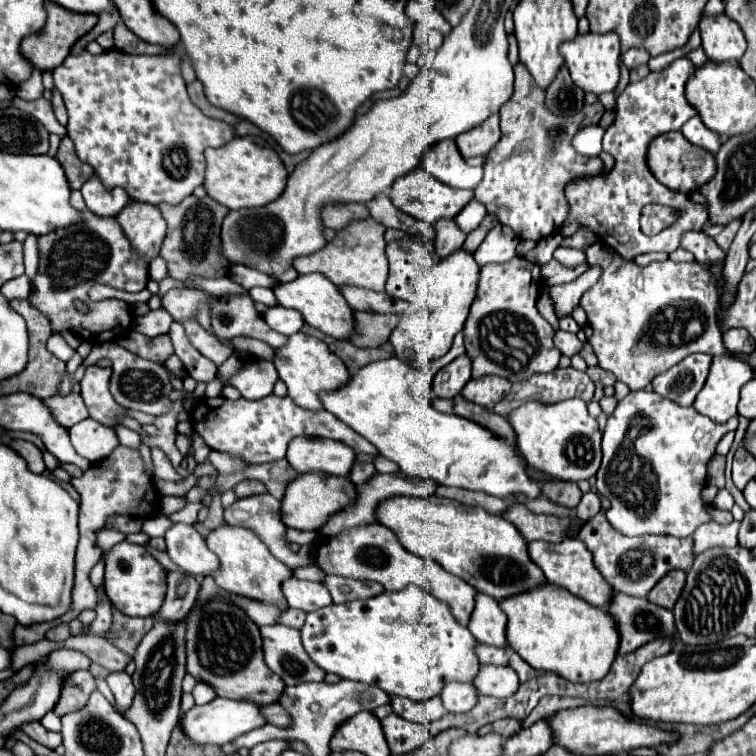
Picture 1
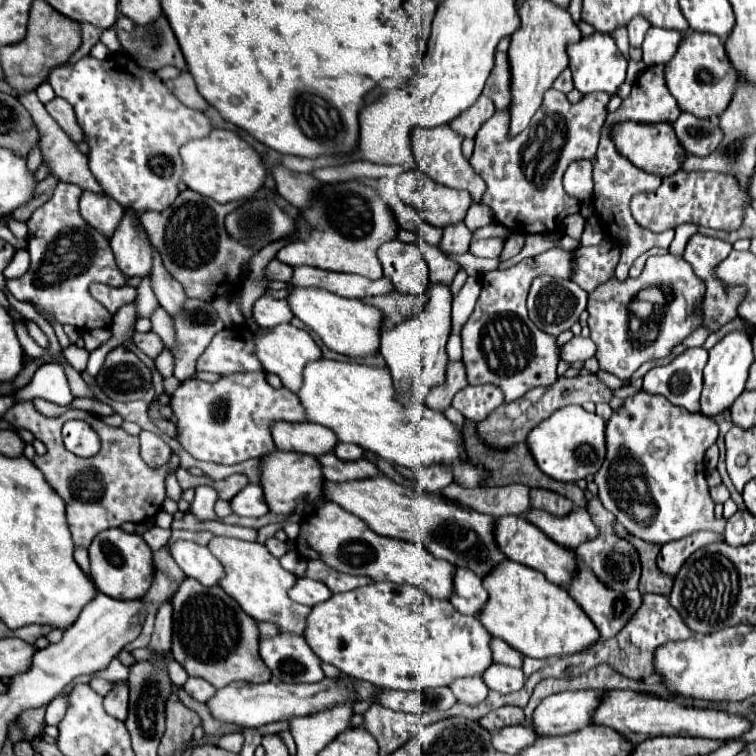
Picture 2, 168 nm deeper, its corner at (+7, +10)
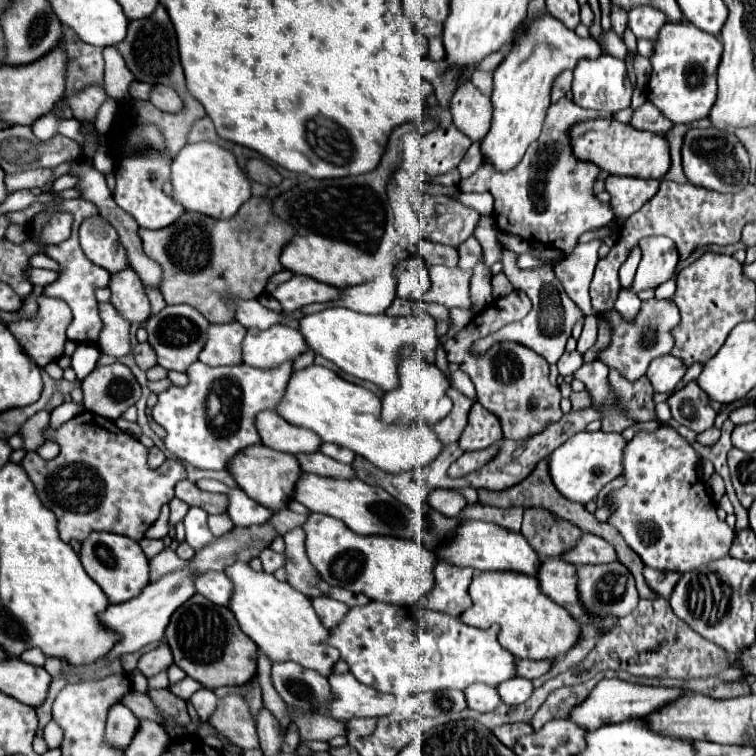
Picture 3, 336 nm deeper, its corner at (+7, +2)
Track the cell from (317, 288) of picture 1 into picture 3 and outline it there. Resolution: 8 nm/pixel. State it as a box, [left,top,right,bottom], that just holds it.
[300,307,438,391]

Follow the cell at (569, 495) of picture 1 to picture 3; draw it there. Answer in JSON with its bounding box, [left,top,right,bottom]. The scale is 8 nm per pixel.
[522,509,582,557]

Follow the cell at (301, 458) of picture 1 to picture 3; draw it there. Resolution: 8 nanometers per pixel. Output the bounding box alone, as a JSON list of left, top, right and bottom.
[256,411,320,453]

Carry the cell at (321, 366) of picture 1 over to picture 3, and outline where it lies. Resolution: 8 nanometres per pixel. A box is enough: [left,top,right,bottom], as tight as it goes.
[242,325,308,369]

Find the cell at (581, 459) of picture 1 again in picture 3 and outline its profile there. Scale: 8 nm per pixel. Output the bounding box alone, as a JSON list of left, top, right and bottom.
[550,431,628,505]

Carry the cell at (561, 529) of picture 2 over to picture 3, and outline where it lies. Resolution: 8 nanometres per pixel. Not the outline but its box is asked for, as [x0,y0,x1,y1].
[562,533,618,565]

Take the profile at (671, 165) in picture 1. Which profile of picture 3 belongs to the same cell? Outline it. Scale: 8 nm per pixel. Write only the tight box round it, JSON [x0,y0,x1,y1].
[568,119,670,179]

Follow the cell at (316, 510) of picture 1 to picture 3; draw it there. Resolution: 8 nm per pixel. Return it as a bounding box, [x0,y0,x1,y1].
[228,443,302,513]

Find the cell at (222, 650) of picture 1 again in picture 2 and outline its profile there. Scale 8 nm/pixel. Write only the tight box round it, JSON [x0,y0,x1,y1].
[172,579,272,689]

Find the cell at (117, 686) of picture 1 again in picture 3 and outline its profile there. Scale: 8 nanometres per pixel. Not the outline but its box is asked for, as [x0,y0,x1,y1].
[104,705,140,751]

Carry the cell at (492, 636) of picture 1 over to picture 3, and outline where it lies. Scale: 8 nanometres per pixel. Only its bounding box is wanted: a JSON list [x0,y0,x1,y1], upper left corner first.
[418,561,474,617]

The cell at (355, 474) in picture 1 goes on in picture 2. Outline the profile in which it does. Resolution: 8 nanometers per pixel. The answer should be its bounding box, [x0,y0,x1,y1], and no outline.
[334,443,364,461]

